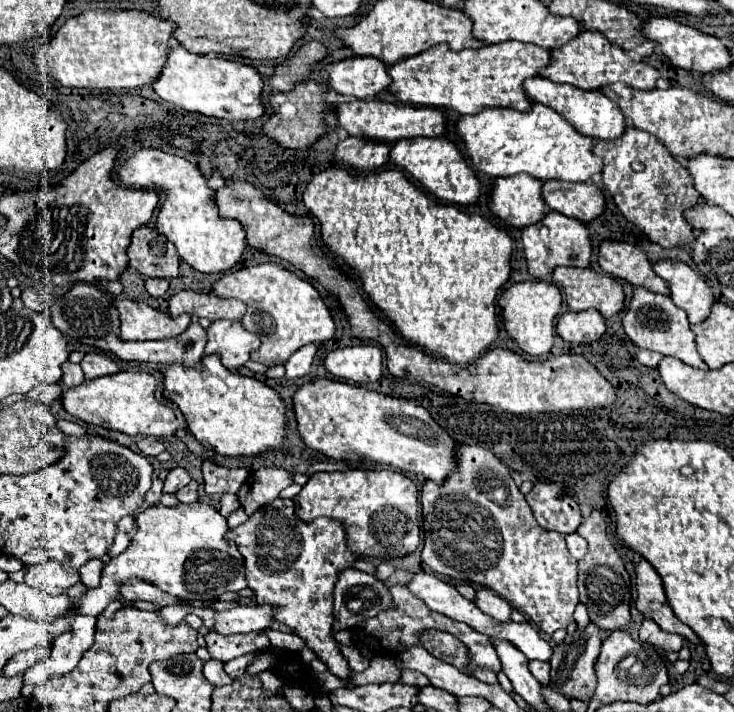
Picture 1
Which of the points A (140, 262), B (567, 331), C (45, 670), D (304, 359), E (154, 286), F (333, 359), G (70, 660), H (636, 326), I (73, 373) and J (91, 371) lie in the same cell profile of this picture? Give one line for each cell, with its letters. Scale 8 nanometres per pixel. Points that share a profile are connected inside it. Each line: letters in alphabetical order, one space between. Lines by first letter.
A
B
C G
D
E
F
H
I
J

